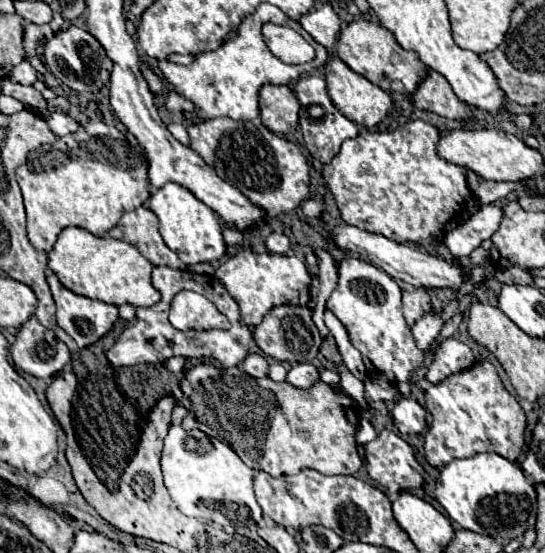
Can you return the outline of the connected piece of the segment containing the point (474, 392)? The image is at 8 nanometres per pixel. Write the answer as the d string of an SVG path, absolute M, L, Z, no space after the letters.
M477 360L471 368L459 374L451 374L439 384L431 384L425 390L425 402L427 402L427 410L433 416L433 422L425 434L425 458L431 466L439 468L455 458L471 458L479 452L495 452L511 462L519 458L519 452L525 446L525 438L523 438L525 422L527 422L525 410L519 406L517 398L505 388L505 384L497 374L497 368L487 360Z

